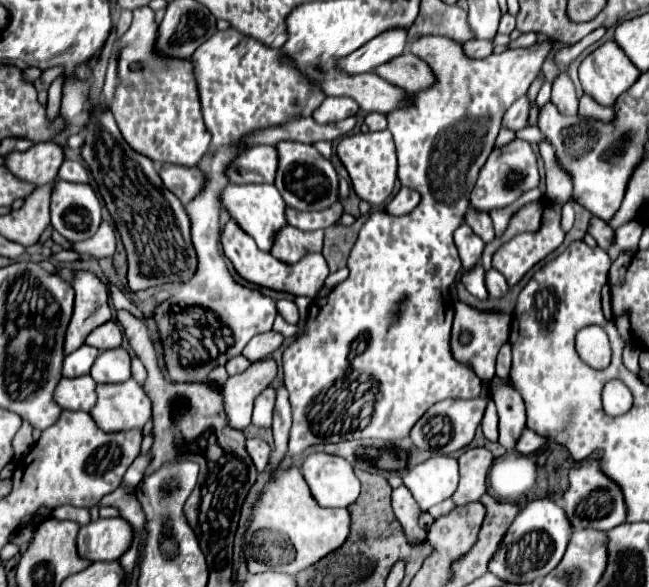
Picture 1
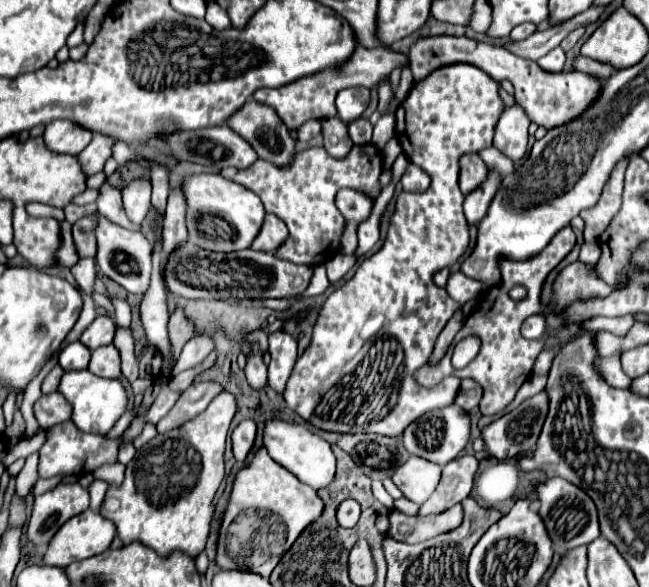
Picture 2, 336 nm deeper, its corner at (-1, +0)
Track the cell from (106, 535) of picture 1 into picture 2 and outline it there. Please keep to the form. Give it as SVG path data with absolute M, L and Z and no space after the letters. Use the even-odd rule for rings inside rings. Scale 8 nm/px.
M86 510L84 514L76 514L76 518L72 516L54 534L42 560L48 566L64 568L76 560L104 552L114 536L116 528L112 522L102 518L98 512Z

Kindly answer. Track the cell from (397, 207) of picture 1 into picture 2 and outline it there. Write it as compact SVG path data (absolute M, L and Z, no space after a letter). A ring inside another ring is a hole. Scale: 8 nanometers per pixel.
M410 162L400 182L406 192L424 192L430 186L430 176L420 166Z

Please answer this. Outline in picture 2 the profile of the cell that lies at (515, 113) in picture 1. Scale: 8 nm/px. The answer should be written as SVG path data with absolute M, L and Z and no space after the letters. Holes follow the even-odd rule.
M556 46L544 58L538 60L538 64L548 72L560 72L564 68L564 62L566 62L566 52L560 46Z

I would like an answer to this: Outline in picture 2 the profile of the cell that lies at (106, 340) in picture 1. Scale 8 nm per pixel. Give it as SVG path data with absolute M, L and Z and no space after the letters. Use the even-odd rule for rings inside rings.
M96 316L96 320L80 336L80 342L84 346L88 346L90 350L96 350L100 346L112 344L114 330L116 330L116 326L114 326L114 322L112 322L110 316Z

